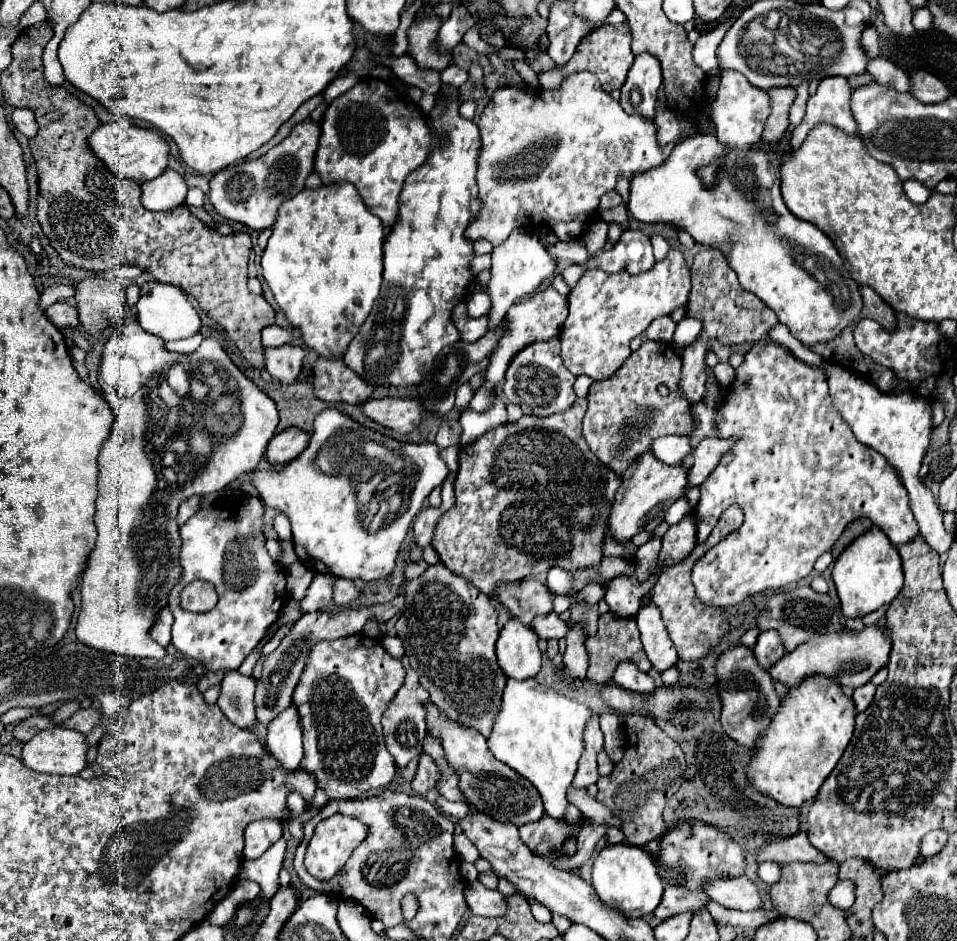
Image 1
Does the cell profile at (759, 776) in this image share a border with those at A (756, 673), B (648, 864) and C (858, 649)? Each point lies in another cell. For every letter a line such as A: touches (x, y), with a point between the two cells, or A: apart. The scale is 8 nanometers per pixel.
A: touches (769, 724)
B: apart
C: touches (818, 675)

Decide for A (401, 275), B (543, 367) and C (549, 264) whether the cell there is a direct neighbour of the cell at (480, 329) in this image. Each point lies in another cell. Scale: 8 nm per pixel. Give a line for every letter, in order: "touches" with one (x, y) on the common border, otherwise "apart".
A: touches (454, 321)
B: apart
C: touches (489, 321)

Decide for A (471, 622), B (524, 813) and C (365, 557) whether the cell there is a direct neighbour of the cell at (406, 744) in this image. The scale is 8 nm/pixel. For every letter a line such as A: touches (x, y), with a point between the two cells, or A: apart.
A: touches (418, 676)
B: touches (424, 716)
C: apart

